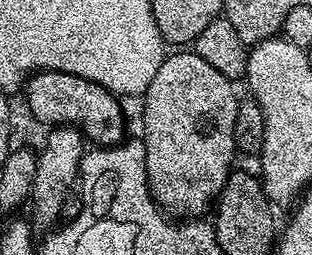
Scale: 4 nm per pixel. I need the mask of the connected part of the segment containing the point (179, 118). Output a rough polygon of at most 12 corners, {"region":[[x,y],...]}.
{"region":[[194,51],[143,101],[146,188],[199,219],[233,172],[240,94]]}

